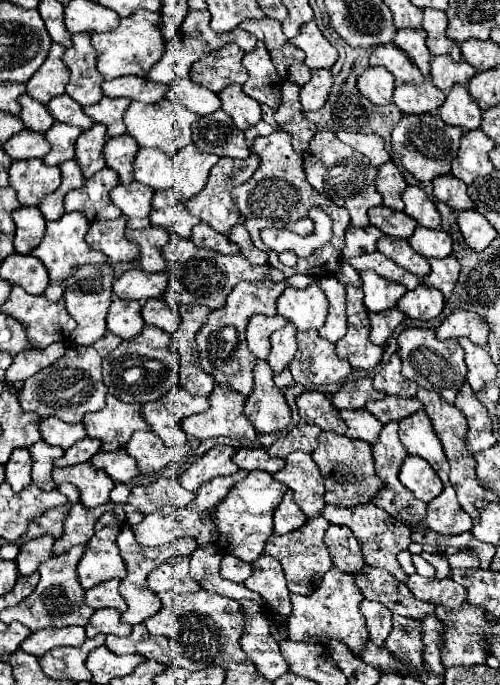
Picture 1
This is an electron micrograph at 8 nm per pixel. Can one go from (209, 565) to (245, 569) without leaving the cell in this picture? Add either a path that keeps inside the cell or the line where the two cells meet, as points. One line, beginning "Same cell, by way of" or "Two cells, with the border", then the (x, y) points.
Two cells, with the border (224, 554), (223, 559), (220, 563), (219, 574), (223, 578), (225, 578), (225, 580), (230, 580), (231, 582), (237, 584), (244, 583)

